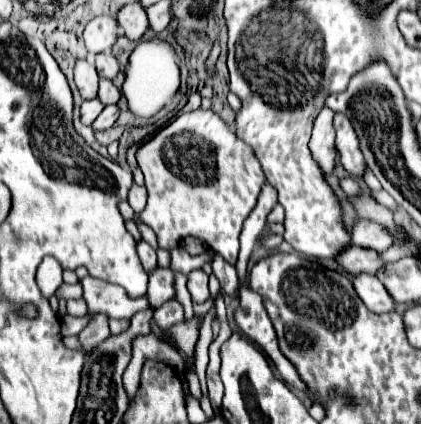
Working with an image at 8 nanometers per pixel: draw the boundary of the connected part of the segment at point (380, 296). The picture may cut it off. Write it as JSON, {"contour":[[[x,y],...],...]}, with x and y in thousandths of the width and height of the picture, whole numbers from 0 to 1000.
{"contour":[[[872,642],[843,646],[834,656],[834,670],[881,736],[905,741],[905,736],[938,731],[938,712],[929,712],[929,698],[919,693],[919,684],[910,684],[910,670],[886,646],[872,646]]]}

